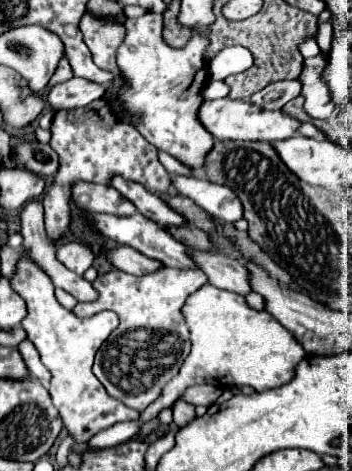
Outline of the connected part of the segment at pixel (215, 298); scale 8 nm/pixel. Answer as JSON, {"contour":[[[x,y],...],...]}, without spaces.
{"contour":[[[209,283],[187,299],[187,303],[183,305],[183,315],[187,319],[193,345],[179,375],[171,379],[171,383],[167,383],[161,399],[139,413],[139,421],[117,423],[107,431],[99,431],[99,435],[89,441],[89,447],[115,447],[125,439],[139,437],[137,433],[141,431],[141,423],[153,421],[161,409],[171,407],[171,403],[175,403],[191,385],[209,383],[221,389],[233,385],[249,385],[255,391],[277,389],[293,377],[297,363],[305,357],[305,351],[297,337],[289,329],[285,329],[271,313],[257,311],[245,303],[243,295],[217,289]]]}

